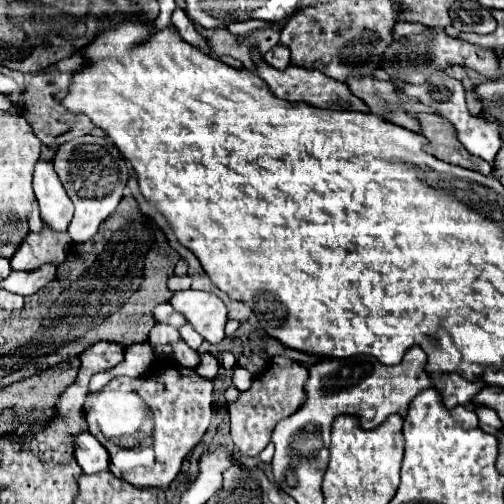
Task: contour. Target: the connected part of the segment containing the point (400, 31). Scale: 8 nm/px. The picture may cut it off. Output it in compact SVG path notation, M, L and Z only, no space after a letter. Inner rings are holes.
M397 23L393 27L393 33L397 37L401 37L401 35L409 35L409 33L419 33L421 29L425 29L425 27L423 25L417 25L417 23Z

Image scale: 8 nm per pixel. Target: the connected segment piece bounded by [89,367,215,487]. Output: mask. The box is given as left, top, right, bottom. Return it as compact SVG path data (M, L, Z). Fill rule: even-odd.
M179 367L179 371L183 375L183 383L149 383L145 379L133 379L129 383L131 387L135 387L135 393L147 403L147 407L155 415L153 439L151 437L147 437L145 441L135 439L133 445L117 447L115 445L117 439L105 439L105 435L101 433L101 429L97 425L95 425L95 429L89 429L89 431L95 431L93 437L97 441L101 441L101 445L109 451L109 455L111 455L109 467L119 467L119 469L109 469L109 471L135 487L169 487L169 483L177 477L177 473L181 469L183 457L189 453L189 449L193 449L201 441L201 437L205 435L205 431L211 423L211 399L213 399L213 381L215 379L205 379L205 377L197 375L197 371L187 369L187 367ZM151 441L155 447L157 461L161 461L165 465L165 469L131 469L137 465L143 465L143 467L155 465L153 451L151 451L153 461L143 463L143 451L151 449Z

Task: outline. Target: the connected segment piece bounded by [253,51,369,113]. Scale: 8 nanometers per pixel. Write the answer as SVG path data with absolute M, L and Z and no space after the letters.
M257 51L255 53L255 65L257 65L257 75L261 75L261 79L265 79L265 83L269 83L269 89L279 97L279 99L285 99L285 101L291 101L291 103L309 103L313 107L323 107L323 109L347 109L347 111L369 111L369 107L357 99L349 87L341 81L335 81L331 77L325 77L321 71L315 71L315 69L297 69L295 65L289 65L287 69L279 71L279 69L273 69L273 67L267 67L267 63L259 57Z

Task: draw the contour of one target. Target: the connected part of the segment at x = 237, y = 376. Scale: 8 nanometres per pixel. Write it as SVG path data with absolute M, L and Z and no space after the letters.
M243 369L243 371L233 371L233 387L235 389L239 389L239 391L247 391L249 387L251 387L251 381L253 381L253 375L247 371L247 369Z

